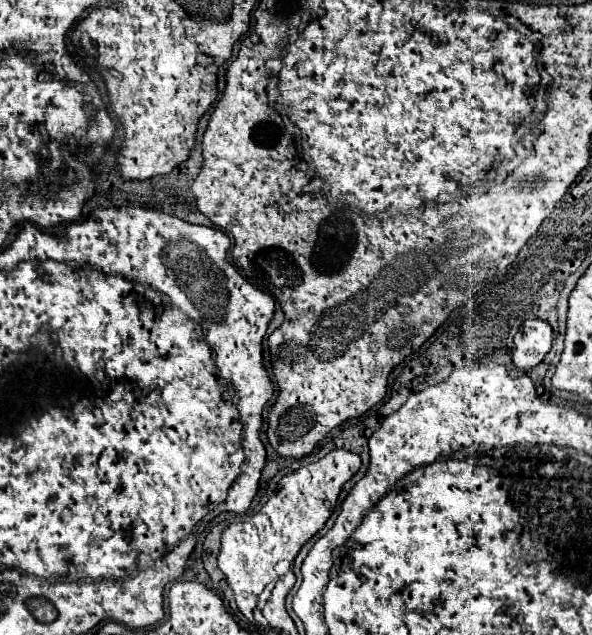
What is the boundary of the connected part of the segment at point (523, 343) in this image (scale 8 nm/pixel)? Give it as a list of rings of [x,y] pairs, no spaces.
[[[526,319],[514,337],[512,361],[518,369],[532,369],[550,351],[554,331],[544,319]]]

